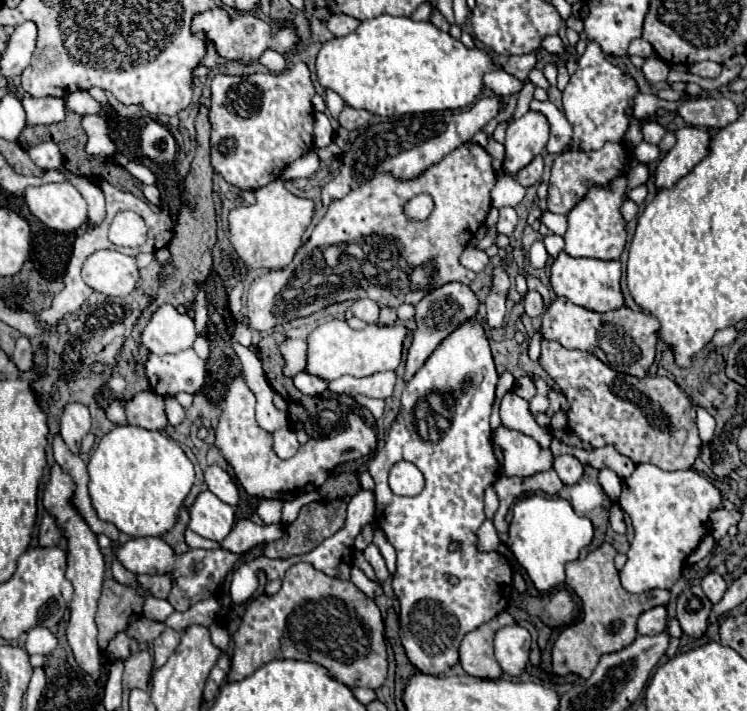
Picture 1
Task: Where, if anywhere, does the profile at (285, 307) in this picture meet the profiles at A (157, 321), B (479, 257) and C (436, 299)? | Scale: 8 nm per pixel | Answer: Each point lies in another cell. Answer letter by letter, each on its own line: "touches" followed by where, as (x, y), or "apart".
A: apart
B: touches (463, 265)
C: touches (440, 287)

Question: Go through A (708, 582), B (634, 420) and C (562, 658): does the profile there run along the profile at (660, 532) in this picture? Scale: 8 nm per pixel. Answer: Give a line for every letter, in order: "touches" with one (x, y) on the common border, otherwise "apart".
A: apart
B: touches (662, 469)
C: touches (638, 592)

